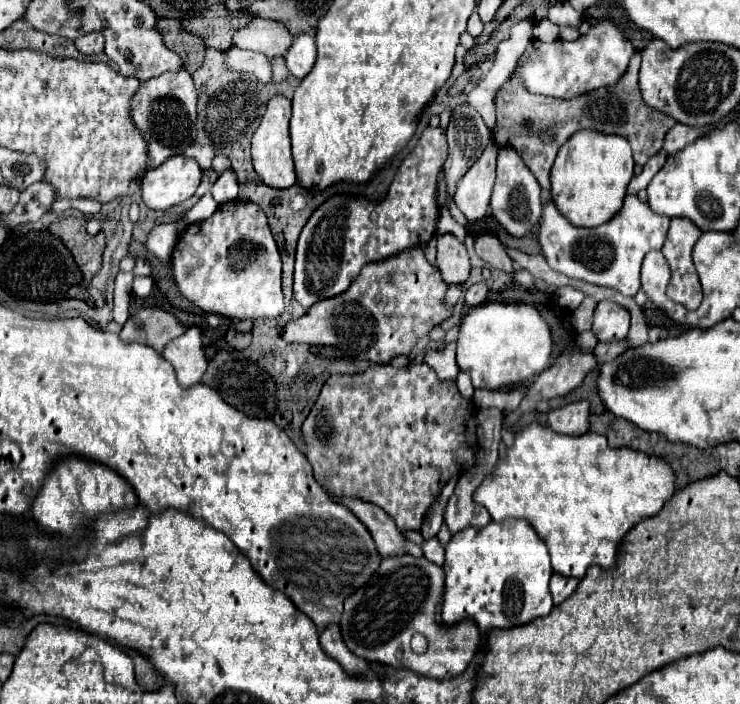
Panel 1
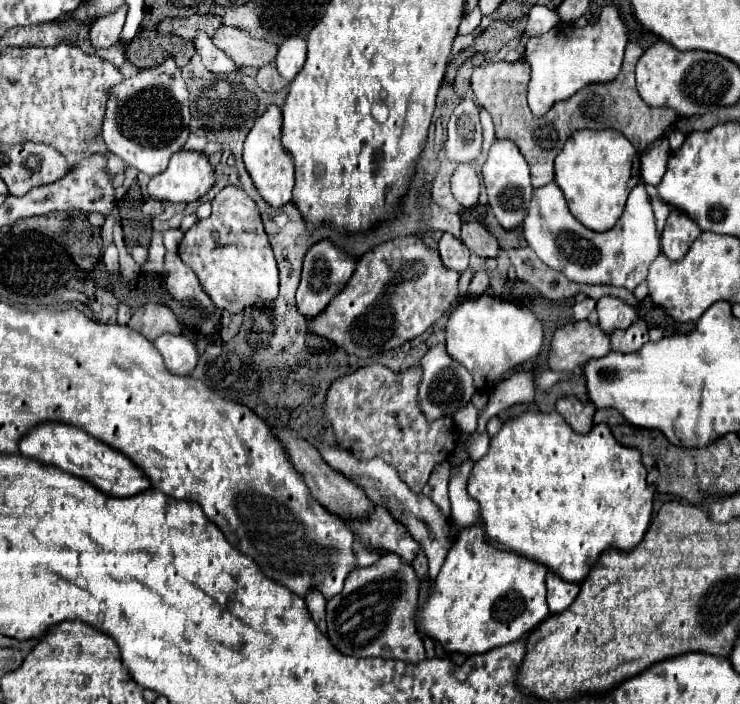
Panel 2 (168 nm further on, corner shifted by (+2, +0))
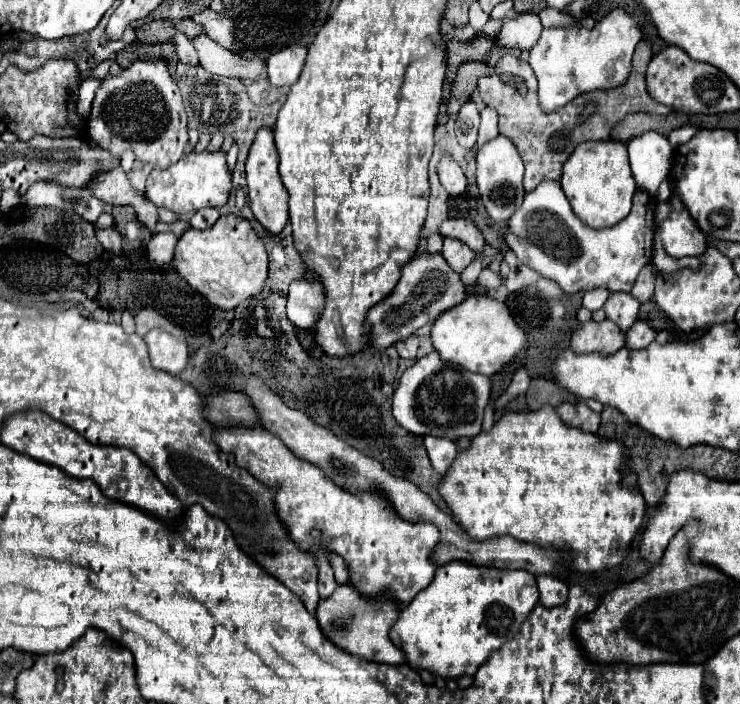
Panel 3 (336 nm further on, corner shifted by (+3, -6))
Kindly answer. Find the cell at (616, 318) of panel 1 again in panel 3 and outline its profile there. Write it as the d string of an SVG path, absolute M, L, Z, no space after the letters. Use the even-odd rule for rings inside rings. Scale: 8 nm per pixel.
M614 292L604 304L606 318L616 322L624 332L636 322L638 308L640 308L640 302L628 292Z

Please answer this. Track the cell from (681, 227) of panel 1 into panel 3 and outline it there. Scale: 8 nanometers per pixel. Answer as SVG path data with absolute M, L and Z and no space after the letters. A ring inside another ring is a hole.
M672 194L670 198L670 214L660 224L660 242L668 256L684 258L684 256L702 256L706 250L706 238L690 218L682 198Z

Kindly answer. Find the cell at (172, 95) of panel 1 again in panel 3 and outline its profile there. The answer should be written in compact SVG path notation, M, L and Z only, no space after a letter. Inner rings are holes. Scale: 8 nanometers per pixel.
M136 60L130 68L122 70L122 74L106 78L98 86L92 102L88 136L116 156L130 148L142 164L150 164L154 168L176 164L188 144L188 130L182 96L166 62Z

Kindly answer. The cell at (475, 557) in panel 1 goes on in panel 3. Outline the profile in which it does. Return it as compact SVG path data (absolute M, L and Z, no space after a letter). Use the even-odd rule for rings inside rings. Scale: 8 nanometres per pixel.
M454 560L440 566L436 570L434 582L422 590L422 594L418 594L406 608L400 610L398 620L390 630L390 640L404 652L406 664L412 670L428 670L444 680L474 676L478 666L486 662L492 650L518 634L522 622L538 602L536 590L536 578L526 570L492 570Z

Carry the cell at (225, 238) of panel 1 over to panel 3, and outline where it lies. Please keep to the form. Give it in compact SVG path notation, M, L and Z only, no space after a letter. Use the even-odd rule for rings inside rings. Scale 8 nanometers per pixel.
M236 214L222 216L212 228L188 228L176 242L174 270L210 304L222 310L232 310L240 302L256 296L266 282L268 254L262 240L256 236L248 220Z

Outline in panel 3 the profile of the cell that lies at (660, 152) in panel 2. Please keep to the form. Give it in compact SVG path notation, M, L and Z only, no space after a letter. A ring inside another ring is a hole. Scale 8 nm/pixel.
M644 132L628 142L628 154L638 188L656 196L660 182L668 178L672 168L674 150L670 142L658 132Z

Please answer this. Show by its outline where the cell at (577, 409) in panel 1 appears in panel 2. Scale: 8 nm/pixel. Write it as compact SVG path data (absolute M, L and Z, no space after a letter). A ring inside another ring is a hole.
M575 396L561 398L557 402L557 412L567 420L567 424L581 434L587 434L593 428L593 412L595 408L591 404L579 402Z

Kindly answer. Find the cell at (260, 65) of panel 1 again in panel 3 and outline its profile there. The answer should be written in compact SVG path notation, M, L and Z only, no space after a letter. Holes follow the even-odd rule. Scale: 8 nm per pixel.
M176 32L170 42L176 46L176 54L178 54L178 60L180 60L180 62L184 62L184 64L194 64L194 66L198 64L194 46L192 46L192 42L190 42L182 32Z

